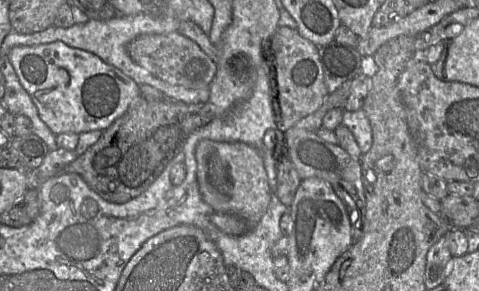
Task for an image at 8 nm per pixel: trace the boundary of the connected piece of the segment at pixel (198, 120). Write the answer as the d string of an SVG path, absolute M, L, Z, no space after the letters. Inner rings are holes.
M140 95L124 115L102 131L96 143L65 166L60 174L76 173L106 202L114 205L124 204L143 193L170 162L184 162L183 146L187 137L215 117L216 108L209 102L186 104L172 99L146 99Z

